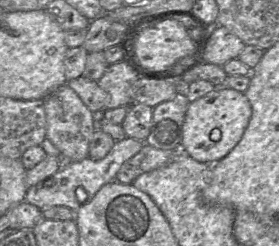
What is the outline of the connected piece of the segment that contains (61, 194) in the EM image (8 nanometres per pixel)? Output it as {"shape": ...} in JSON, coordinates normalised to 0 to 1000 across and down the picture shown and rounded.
{"shape":[[[470,557],[416,573],[376,642],[333,650],[312,638],[294,654],[265,659],[247,679],[204,695],[165,740],[108,760],[93,780],[90,817],[143,854],[190,837],[233,837],[272,866],[294,837],[323,825],[376,748],[416,732],[416,711],[437,667],[491,626],[516,585],[516,577]]]}

